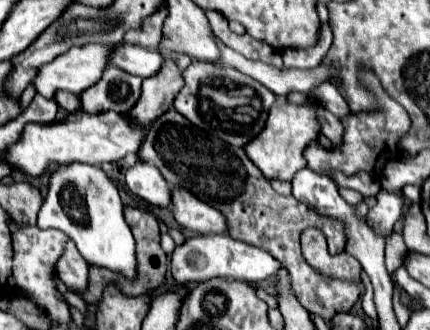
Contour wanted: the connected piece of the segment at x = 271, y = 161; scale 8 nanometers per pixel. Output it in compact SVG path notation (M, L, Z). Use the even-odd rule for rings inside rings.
M279 102L271 108L269 118L265 122L265 128L261 134L255 136L255 140L247 142L243 150L251 158L251 162L263 172L267 180L287 180L291 182L293 176L305 168L305 158L303 158L303 148L311 142L317 140L319 136L319 122L315 116L315 110L311 106L299 108L291 102Z

